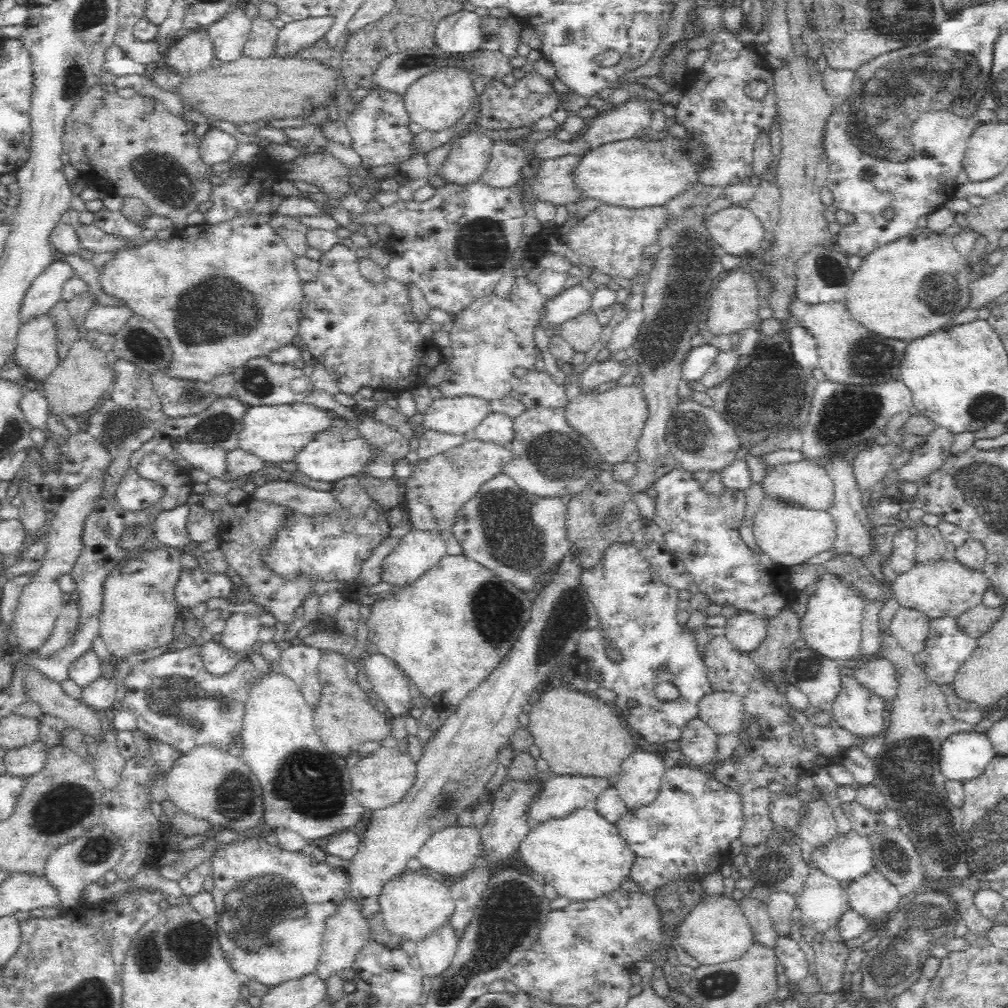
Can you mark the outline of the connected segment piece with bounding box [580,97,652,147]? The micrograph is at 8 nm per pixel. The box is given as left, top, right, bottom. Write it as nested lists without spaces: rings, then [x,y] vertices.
[[[632,97],[612,110],[600,111],[596,117],[587,121],[580,135],[592,147],[636,138],[636,132],[646,130],[652,122],[649,104],[648,101]]]

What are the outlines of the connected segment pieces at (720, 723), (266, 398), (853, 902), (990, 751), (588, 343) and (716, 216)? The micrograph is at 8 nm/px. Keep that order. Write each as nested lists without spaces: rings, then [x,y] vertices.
[[[714,691],[698,704],[699,718],[718,736],[734,734],[745,720],[743,698],[732,692]]]
[[[266,357],[250,360],[242,368],[235,370],[232,377],[234,377],[235,382],[233,396],[240,403],[247,406],[304,403],[307,400],[307,396],[314,389],[302,369],[288,365],[273,364]]]
[[[874,866],[868,869],[868,872],[865,872],[862,876],[858,876],[852,880],[847,888],[847,893],[851,908],[870,921],[884,921],[890,911],[896,910],[902,906],[904,902],[897,886],[892,884],[891,881],[883,875],[883,872],[880,872],[879,869]]]
[[[978,728],[973,732],[954,734],[943,742],[940,752],[939,768],[945,780],[955,780],[961,783],[984,775],[992,760],[998,756],[991,740],[988,739],[986,731]]]
[[[591,309],[560,325],[561,337],[576,353],[586,353],[601,339],[603,325]]]
[[[741,205],[718,210],[708,218],[712,239],[727,254],[752,257],[760,245],[764,232],[760,220]]]

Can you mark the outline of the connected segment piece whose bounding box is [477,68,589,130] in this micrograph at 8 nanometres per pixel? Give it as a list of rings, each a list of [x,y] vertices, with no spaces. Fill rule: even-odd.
[[[534,68],[520,78],[516,78],[511,86],[502,83],[501,79],[490,78],[481,94],[481,112],[477,120],[479,126],[490,130],[518,130],[532,126],[540,118],[550,116],[558,109],[568,110],[568,113],[577,114],[588,106],[589,97],[576,93],[570,88],[568,94],[560,94],[553,87],[550,80],[542,77]]]

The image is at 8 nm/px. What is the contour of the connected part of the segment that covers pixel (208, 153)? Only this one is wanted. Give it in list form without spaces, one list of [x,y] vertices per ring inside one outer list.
[[[210,127],[199,141],[199,157],[211,168],[219,168],[220,163],[231,160],[237,141],[224,130]]]

